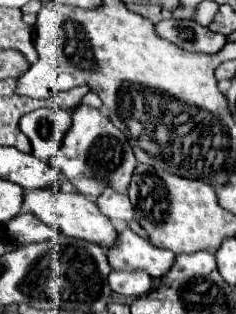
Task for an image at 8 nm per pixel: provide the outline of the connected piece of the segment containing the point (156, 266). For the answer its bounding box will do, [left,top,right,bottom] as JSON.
[106,226,174,278]

